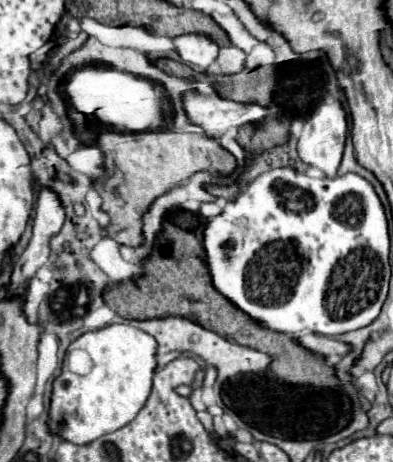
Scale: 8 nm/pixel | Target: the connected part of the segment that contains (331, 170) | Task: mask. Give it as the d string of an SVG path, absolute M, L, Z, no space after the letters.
M340 100L324 102L320 104L312 116L306 120L302 136L298 138L298 154L300 160L320 168L328 178L334 178L338 172L338 166L342 162L344 154L344 144L346 144L346 134L348 134L348 120L346 120L346 110Z

